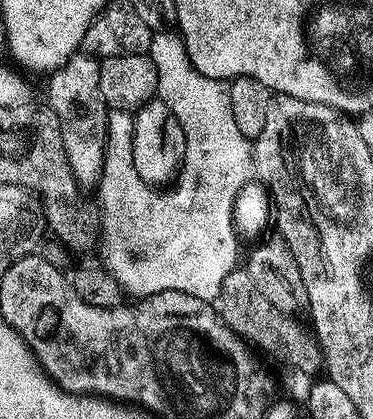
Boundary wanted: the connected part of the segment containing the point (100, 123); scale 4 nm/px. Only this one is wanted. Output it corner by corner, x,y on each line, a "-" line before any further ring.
75,54
62,68
57,68
49,80
48,104
62,119
64,148
74,179
83,189
94,188
102,179
107,158
108,105
100,90
100,63
93,56

